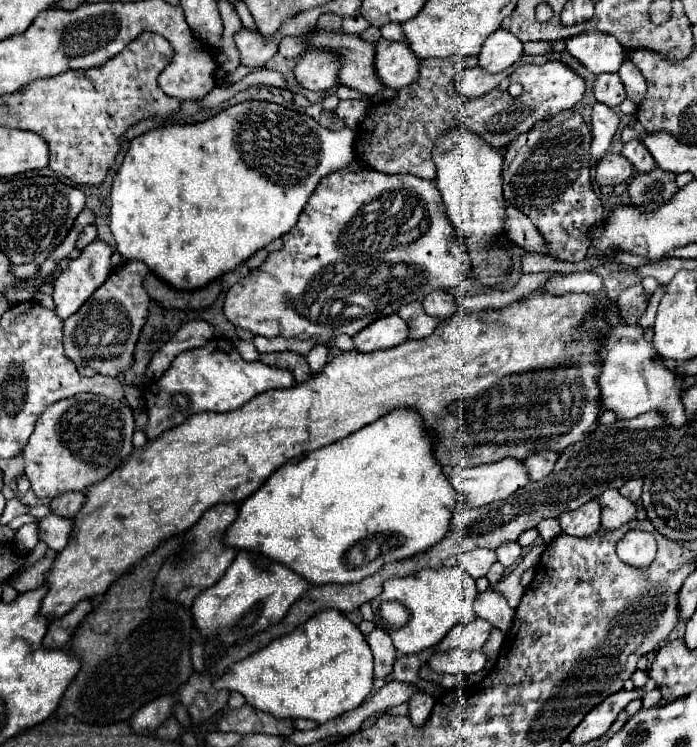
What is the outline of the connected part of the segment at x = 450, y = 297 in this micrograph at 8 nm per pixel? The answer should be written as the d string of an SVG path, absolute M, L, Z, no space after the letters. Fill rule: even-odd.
M434 290L432 294L428 294L428 298L422 300L422 306L430 316L440 316L440 318L450 318L458 310L454 294L446 290Z

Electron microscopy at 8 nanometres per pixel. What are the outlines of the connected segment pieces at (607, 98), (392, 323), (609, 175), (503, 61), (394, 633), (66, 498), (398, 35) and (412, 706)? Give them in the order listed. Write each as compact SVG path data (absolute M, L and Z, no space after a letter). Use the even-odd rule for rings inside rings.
M600 74L597 76L596 82L594 82L594 96L598 102L602 102L610 108L616 108L626 98L620 76L618 74Z
M390 314L374 320L356 336L352 336L358 352L376 352L384 348L394 348L408 340L408 326L398 314Z
M608 154L596 166L596 182L600 186L616 186L618 182L628 180L632 170L632 164L622 154Z
M500 28L492 36L488 36L478 54L478 60L480 66L488 72L502 72L504 68L518 62L522 54L522 42L508 30Z
M460 566L438 568L438 570L424 568L410 578L396 578L396 580L384 582L382 594L372 600L372 610L374 610L374 618L380 618L380 612L378 612L380 602L396 600L404 604L410 610L410 620L400 628L390 628L388 634L392 636L396 650L400 650L402 654L416 654L428 646L436 646L448 634L448 630L452 630L452 626L468 624L476 620L476 614L472 608L476 596L478 596L478 590L476 590L474 578L464 568Z
M66 492L50 500L50 512L62 518L72 518L82 508L82 502L84 502L82 492Z
M390 22L390 24L384 24L380 30L382 30L382 36L384 36L386 40L400 40L400 42L404 42L404 40L406 40L406 36L404 36L404 32L402 32L402 26L400 26L400 24Z
M416 692L408 700L408 716L412 718L412 722L416 726L422 726L426 722L426 718L430 716L432 706L434 706L432 694L428 694L428 692Z

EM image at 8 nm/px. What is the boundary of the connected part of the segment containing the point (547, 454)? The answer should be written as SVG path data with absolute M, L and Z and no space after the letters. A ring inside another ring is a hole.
M542 450L540 454L532 454L532 458L526 458L524 464L526 464L528 472L530 472L530 478L532 478L532 480L542 480L542 478L546 478L546 476L552 472L558 456L560 456L560 454L554 452L554 450Z

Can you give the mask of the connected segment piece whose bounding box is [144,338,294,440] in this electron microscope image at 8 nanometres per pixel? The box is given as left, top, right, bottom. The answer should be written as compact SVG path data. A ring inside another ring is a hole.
M214 338L206 346L178 354L170 368L164 372L164 376L144 388L144 400L148 410L148 424L144 428L144 434L148 440L154 440L162 432L182 424L188 414L198 414L204 410L236 410L260 392L272 388L290 388L292 384L292 374L288 374L288 370L264 366L258 360L246 362L228 340Z

